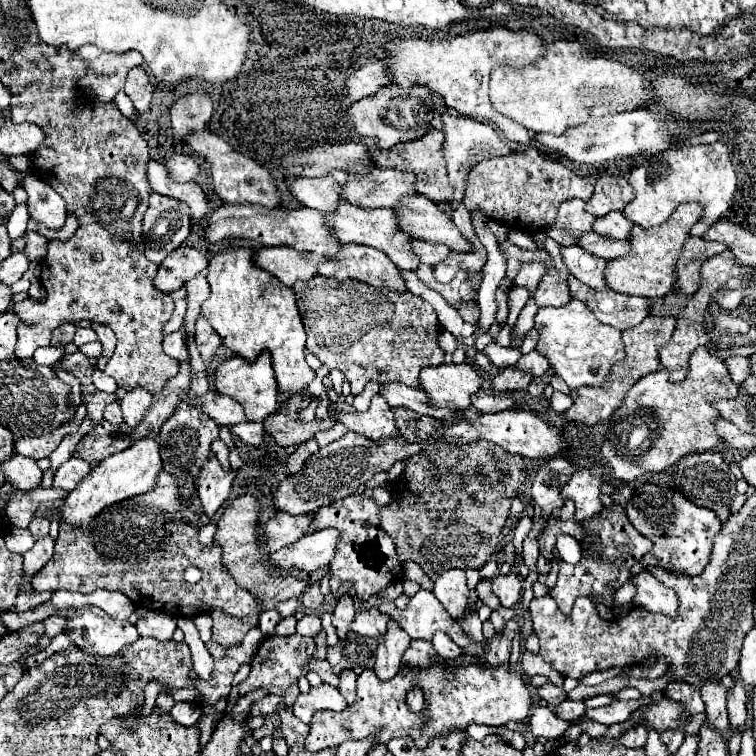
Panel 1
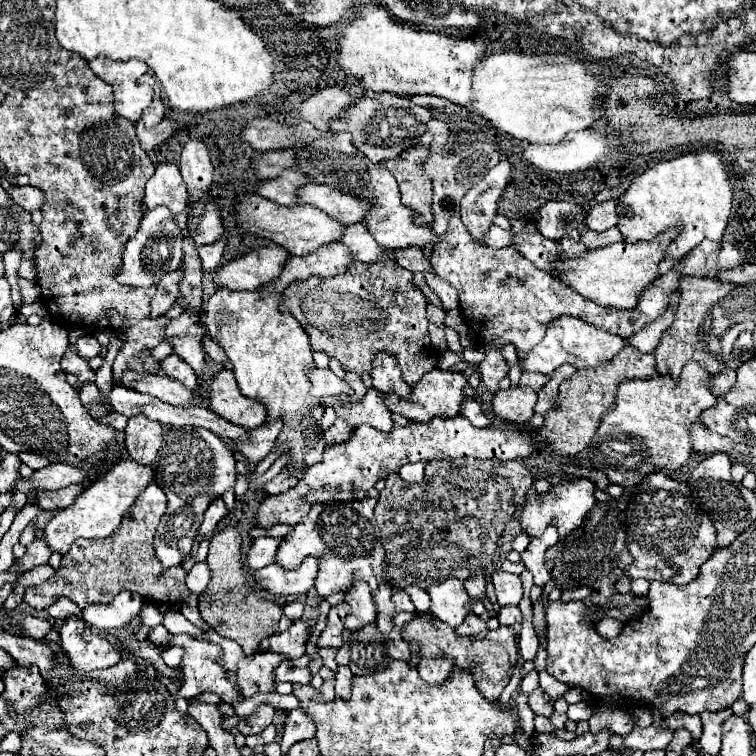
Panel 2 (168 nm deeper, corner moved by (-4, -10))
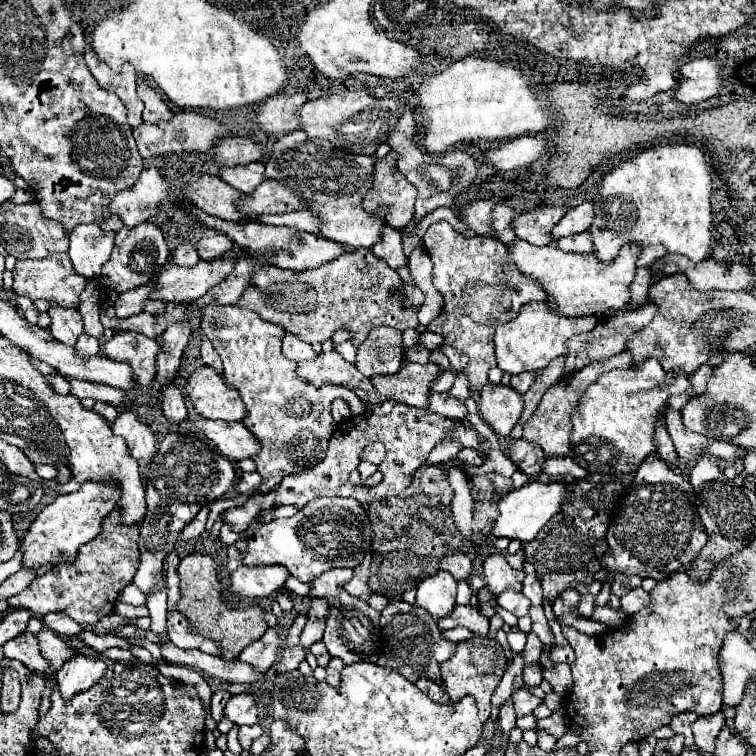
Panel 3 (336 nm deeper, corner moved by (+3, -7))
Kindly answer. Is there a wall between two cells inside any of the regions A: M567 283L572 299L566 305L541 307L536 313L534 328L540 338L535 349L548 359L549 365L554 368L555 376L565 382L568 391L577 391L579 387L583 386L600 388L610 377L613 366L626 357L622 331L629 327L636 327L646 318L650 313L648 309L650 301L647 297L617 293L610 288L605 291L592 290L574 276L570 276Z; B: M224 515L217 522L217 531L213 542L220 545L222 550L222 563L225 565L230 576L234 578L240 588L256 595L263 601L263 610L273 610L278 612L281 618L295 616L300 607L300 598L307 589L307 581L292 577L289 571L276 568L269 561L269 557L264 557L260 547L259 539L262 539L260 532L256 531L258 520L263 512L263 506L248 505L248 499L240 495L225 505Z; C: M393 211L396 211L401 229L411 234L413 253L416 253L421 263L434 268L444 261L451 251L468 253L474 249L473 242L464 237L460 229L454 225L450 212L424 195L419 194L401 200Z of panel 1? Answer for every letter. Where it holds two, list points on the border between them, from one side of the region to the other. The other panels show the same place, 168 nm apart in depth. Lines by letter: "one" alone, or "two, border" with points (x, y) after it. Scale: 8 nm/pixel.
A: two, border (572, 298), (577, 298), (584, 303), (601, 322), (610, 324), (621, 332)
B: two, border (299, 599), (296, 597), (287, 598), (279, 601), (274, 608)
C: two, border (413, 238), (442, 243), (451, 250)

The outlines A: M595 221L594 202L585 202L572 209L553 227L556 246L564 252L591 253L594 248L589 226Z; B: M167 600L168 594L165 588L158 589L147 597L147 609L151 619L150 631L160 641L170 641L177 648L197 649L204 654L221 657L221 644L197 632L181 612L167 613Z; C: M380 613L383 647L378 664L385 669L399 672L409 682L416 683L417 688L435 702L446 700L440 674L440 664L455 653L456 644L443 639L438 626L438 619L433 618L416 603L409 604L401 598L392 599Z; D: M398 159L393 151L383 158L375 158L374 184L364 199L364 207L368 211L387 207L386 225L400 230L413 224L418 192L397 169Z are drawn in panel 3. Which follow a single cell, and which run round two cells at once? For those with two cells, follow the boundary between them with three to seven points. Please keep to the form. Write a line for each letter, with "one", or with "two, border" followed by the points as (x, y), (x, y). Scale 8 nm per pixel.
A: two, border (587, 230), (585, 229), (579, 233), (572, 233), (556, 239)
B: two, border (168, 613), (165, 619), (168, 640)
C: two, border (416, 683), (423, 677), (428, 677), (441, 683)
D: one

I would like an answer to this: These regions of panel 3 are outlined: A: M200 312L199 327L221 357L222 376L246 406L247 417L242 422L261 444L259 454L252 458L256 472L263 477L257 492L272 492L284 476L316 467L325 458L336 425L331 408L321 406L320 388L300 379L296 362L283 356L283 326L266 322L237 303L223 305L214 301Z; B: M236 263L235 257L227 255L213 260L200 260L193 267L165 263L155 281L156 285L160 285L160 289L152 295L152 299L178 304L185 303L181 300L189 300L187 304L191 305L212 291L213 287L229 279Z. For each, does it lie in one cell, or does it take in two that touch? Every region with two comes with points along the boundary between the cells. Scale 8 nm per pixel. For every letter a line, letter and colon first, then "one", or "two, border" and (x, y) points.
A: one
B: one

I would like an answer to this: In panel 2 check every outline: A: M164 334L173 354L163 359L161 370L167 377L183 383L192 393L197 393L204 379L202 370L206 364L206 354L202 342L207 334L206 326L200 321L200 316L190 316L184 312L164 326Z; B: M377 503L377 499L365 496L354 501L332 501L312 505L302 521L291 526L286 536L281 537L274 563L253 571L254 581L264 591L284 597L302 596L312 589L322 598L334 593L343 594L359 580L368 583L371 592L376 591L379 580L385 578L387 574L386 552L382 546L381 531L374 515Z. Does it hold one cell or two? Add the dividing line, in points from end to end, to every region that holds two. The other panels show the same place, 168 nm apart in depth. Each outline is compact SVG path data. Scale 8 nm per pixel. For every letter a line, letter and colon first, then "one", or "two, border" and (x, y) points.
A: two, border (173, 354), (177, 354), (192, 369), (199, 383)
B: two, border (274, 563), (291, 570), (311, 555), (317, 562), (317, 572), (313, 588)

